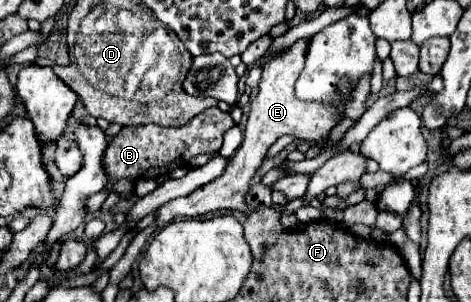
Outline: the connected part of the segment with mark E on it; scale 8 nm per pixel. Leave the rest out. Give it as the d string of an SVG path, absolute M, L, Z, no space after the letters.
M310 37L298 39L290 49L286 49L282 55L274 57L272 61L268 61L262 67L262 81L260 81L258 93L250 101L250 115L248 115L246 129L244 129L244 141L236 149L234 157L230 157L228 169L224 169L224 173L220 177L216 177L216 181L210 181L208 185L202 185L200 189L196 189L190 195L178 197L178 199L162 205L156 215L158 225L166 225L174 219L176 221L194 219L194 217L200 217L204 213L218 211L218 209L246 213L244 195L252 183L252 177L256 175L258 167L262 165L262 161L266 157L268 147L280 135L290 133L290 135L296 135L298 139L304 139L310 143L320 143L342 121L342 117L332 117L332 109L328 109L328 105L316 105L316 101L300 101L294 93L294 83L300 75L300 69L304 67L304 53L308 49L308 41L310 41Z

